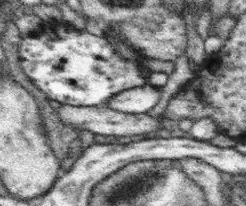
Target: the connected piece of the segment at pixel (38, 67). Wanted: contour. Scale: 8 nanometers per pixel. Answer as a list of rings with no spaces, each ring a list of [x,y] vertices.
[[[62,24],[60,26],[48,26],[48,30],[40,36],[22,38],[18,52],[20,66],[26,76],[47,94],[47,98],[56,100],[61,104],[82,107],[104,105],[118,92],[149,84],[150,69],[122,57],[114,49],[114,43],[110,43],[106,37],[92,35],[86,29],[75,29],[73,26],[66,28]]]

